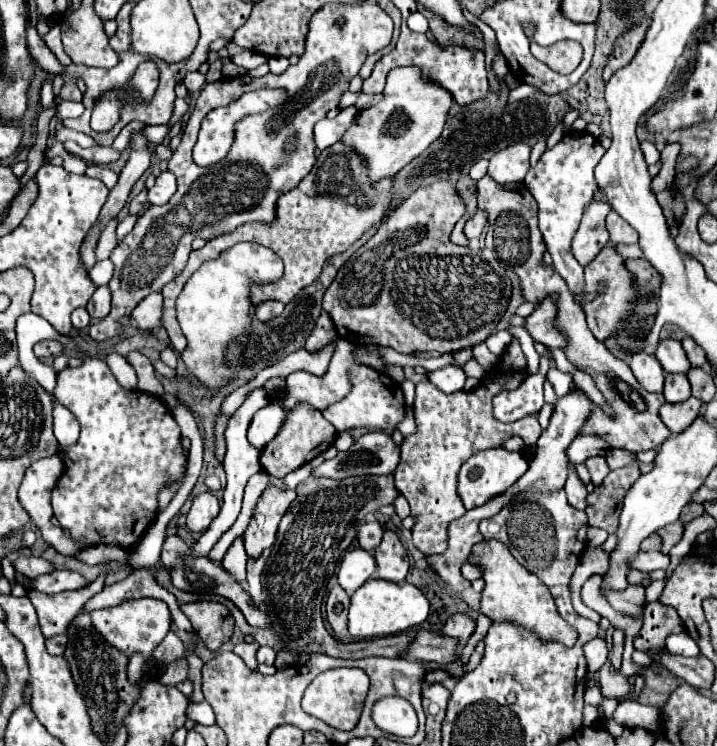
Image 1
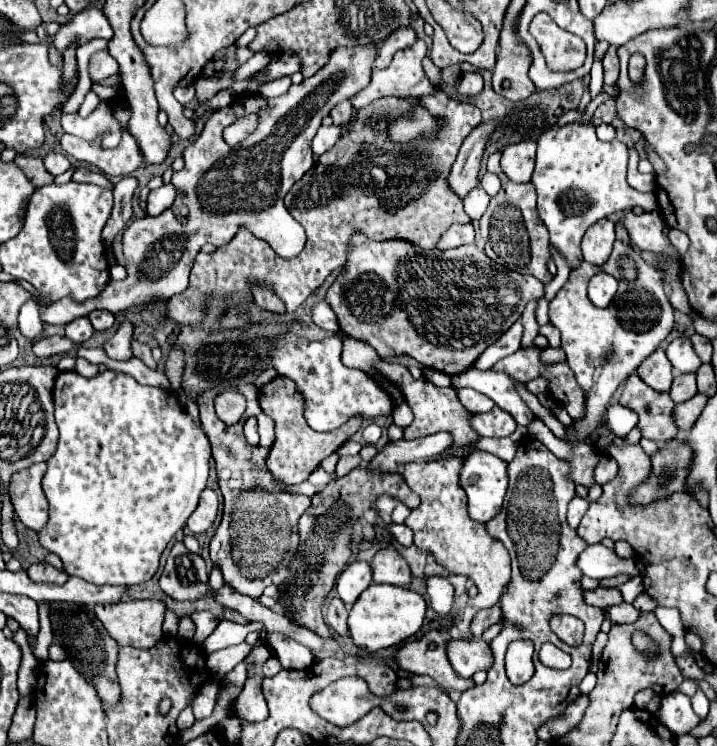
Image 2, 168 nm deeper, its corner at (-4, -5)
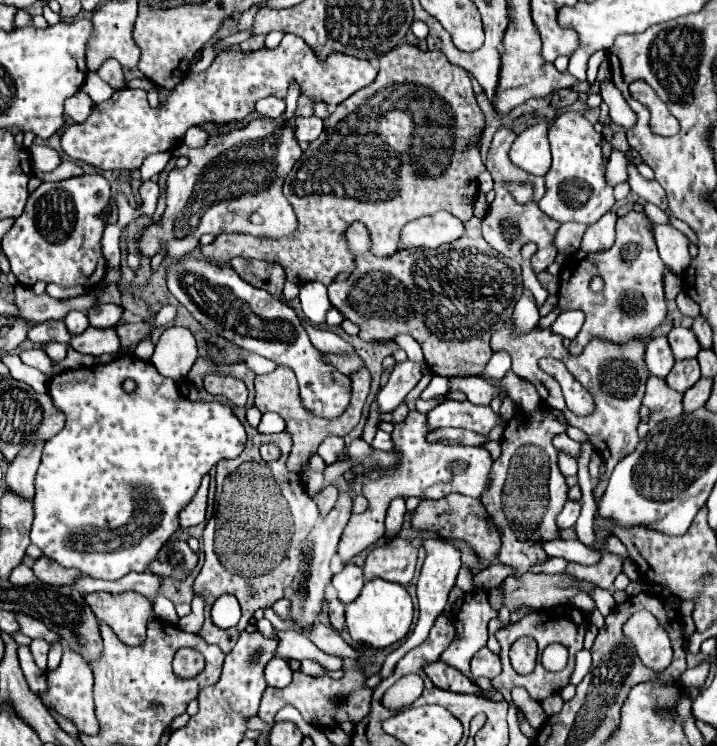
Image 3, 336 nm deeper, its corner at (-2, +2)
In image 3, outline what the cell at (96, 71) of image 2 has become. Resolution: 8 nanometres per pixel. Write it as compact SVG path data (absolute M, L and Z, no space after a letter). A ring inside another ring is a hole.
M113 58L107 60L107 62L97 70L97 74L99 74L105 82L109 82L115 90L119 90L119 88L125 86L125 76L122 66Z

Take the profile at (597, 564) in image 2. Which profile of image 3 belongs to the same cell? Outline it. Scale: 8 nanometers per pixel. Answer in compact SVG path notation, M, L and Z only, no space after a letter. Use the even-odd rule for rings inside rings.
M557 538L557 540L545 540L543 544L545 554L547 556L561 556L569 562L577 562L577 564L597 564L601 560L599 552L585 548L585 544L581 544L577 538Z

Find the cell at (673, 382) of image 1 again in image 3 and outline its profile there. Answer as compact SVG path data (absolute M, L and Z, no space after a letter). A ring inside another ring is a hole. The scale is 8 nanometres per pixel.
M689 358L689 360L679 360L675 362L673 370L669 372L667 376L667 384L677 390L677 392L687 392L697 380L701 378L699 374L699 364L695 358Z

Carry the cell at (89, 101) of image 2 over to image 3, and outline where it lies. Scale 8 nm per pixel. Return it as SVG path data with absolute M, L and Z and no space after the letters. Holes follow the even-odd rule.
M91 72L91 74L87 74L87 78L85 78L85 84L83 84L83 88L81 88L83 92L87 92L89 94L89 98L95 102L95 104L101 104L101 102L105 102L105 100L109 100L109 96L113 96L113 88L107 84L107 82L103 82L95 72Z

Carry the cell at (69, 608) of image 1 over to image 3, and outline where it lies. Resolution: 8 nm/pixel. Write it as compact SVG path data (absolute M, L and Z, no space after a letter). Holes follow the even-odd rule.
M33 640L31 644L31 654L33 654L33 660L35 664L45 670L47 668L47 652L49 652L49 644L45 640Z

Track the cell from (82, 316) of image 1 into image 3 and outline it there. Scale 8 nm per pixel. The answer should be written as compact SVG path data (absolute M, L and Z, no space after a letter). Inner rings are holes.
M69 312L63 322L65 322L67 330L69 330L73 336L75 336L75 334L81 334L81 332L85 332L85 330L89 328L89 320L87 320L87 314L85 314L85 312Z

